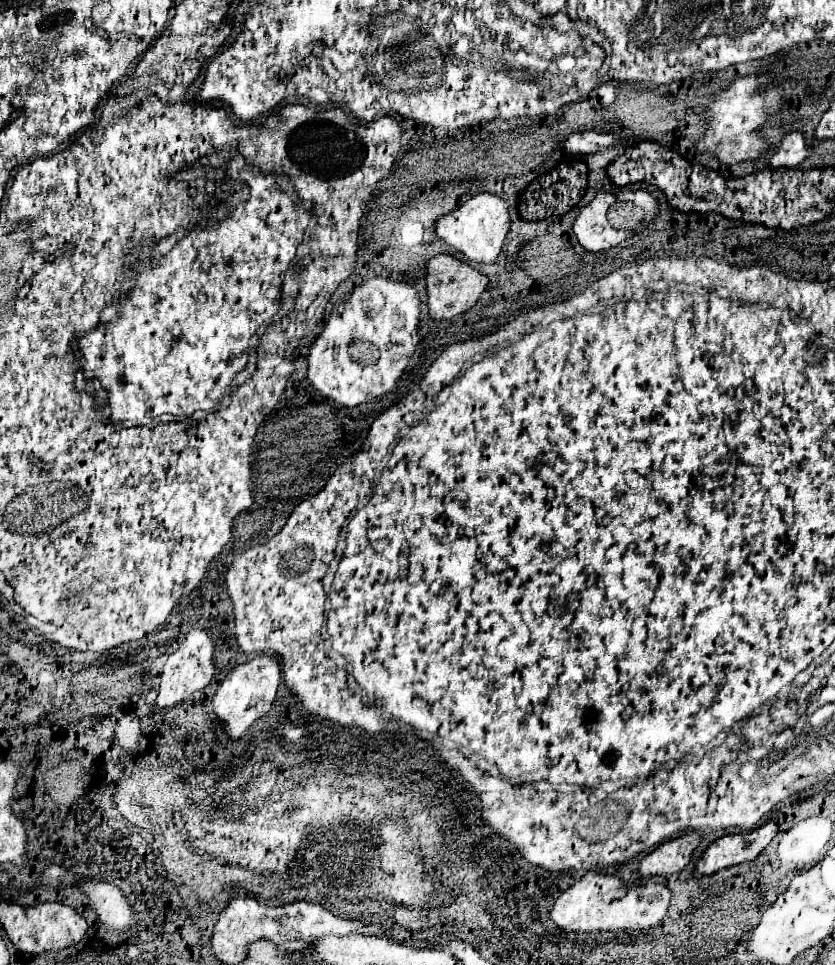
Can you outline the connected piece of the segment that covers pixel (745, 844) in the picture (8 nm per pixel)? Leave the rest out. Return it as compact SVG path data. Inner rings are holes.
M771 820L751 832L739 832L739 834L729 834L719 838L703 852L701 860L695 866L695 876L713 874L717 870L737 866L741 862L749 862L757 858L777 832L779 832L779 826L777 822Z

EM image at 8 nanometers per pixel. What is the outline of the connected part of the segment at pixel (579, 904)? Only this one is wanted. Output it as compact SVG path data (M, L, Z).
M593 868L557 898L557 902L551 908L551 920L567 932L609 930L615 934L625 934L635 928L647 932L649 928L659 926L659 922L667 914L669 900L671 900L671 892L663 882L627 886L623 884L621 878Z

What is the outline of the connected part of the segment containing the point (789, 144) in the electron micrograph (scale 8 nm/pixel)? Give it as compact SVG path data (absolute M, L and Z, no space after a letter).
M789 132L781 138L781 146L769 158L769 168L797 168L809 150L805 146L805 138L801 132Z

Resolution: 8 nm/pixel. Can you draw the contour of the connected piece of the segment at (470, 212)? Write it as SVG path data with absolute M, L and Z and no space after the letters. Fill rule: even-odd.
M477 194L465 204L461 204L457 210L451 214L443 216L437 220L435 234L451 244L457 252L461 252L465 258L473 262L483 262L491 264L497 260L497 256L503 250L503 242L511 230L511 214L509 214L509 204L507 200L493 196L493 194Z

